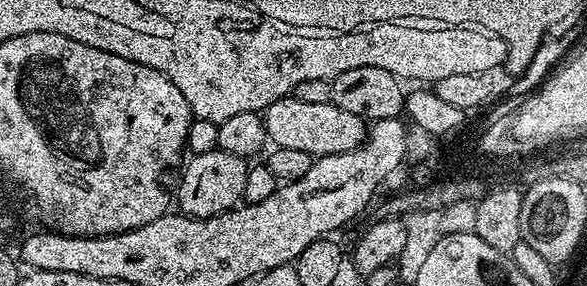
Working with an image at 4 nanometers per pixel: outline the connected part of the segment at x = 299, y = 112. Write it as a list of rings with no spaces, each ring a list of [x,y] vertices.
[[[293,97],[281,99],[273,103],[271,107],[267,107],[264,112],[267,140],[275,148],[301,149],[303,153],[308,153],[315,157],[319,155],[348,153],[352,149],[362,146],[368,138],[368,123],[365,123],[356,112],[349,111],[348,108],[349,106],[339,105],[335,102],[316,105],[312,101],[300,101]]]

